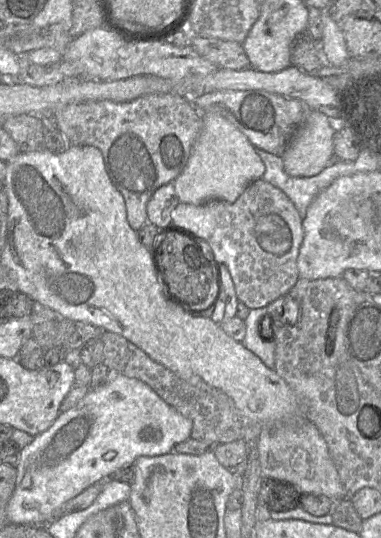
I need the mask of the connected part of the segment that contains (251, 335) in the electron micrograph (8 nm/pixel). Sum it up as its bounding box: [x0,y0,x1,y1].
[243,308,275,370]

